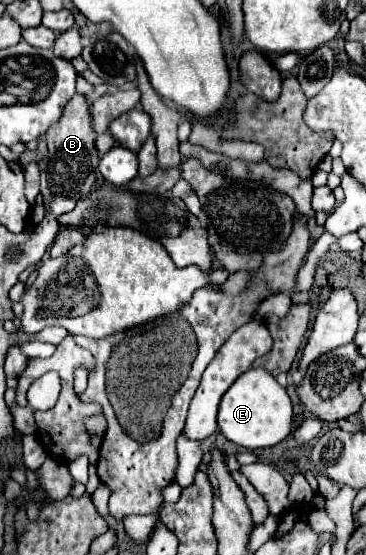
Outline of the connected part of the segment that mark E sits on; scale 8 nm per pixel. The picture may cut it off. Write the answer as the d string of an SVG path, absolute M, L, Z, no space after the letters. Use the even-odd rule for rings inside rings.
M249 369L221 399L217 423L221 433L235 445L247 449L273 447L291 433L293 405L285 387L281 387L271 373L265 373L265 369Z

